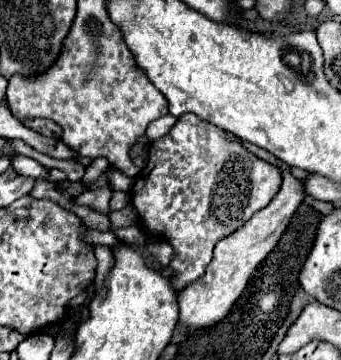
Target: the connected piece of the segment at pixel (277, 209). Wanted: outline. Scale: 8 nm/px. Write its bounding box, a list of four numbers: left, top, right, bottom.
[178,142,306,330]

